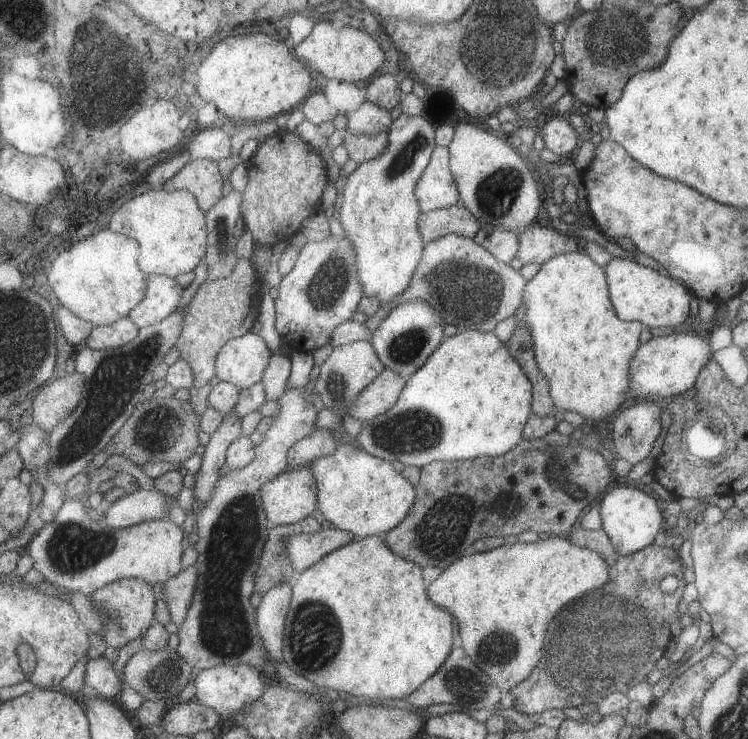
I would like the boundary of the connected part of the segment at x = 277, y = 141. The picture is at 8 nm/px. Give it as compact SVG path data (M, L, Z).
M282 129L278 134L262 142L256 156L248 163L249 182L245 190L243 202L243 218L246 228L254 236L255 244L262 247L274 247L280 242L290 243L300 232L303 232L306 222L311 216L324 211L322 196L330 182L328 164L322 153L304 140L296 131Z

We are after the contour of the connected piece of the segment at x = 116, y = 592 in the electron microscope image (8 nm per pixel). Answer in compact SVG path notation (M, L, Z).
M122 579L117 583L97 590L91 599L100 616L106 621L107 633L102 637L108 646L124 648L126 644L134 642L136 638L145 636L157 621L157 604L153 584L144 579Z

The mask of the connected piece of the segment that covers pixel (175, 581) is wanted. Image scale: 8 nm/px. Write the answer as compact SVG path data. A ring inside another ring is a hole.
M197 563L170 579L162 592L162 597L169 600L173 612L173 622L180 628L188 620L188 615L199 587L201 572Z

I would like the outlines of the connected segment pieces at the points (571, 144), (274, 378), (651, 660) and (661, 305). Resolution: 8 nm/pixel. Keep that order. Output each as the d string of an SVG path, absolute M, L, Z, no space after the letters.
M558 116L550 119L541 130L545 148L549 148L561 158L573 157L578 148L578 133L571 123Z
M274 355L269 370L266 371L264 385L267 399L281 400L289 388L289 382L293 376L294 357L290 355Z
M580 527L576 528L576 530L572 530L572 532L570 532L570 534L566 537L577 547L596 551L606 561L609 568L609 579L600 588L590 588L589 591L582 592L580 596L577 596L576 599L572 600L571 604L564 605L559 610L559 613L551 620L549 627L546 628L545 642L542 647L542 656L538 661L536 668L534 668L534 670L530 673L530 676L526 677L526 680L523 680L514 688L509 690L509 693L513 696L514 709L528 715L540 714L545 710L554 710L554 708L558 708L558 710L564 710L564 708L568 707L578 708L578 706L582 706L582 704L587 704L591 701L598 702L598 700L605 697L607 693L622 693L625 690L628 690L636 682L642 682L643 678L646 678L647 674L656 667L656 662L658 662L658 660L662 658L663 654L667 652L668 643L674 638L672 633L670 633L670 624L682 615L678 611L678 605L683 597L685 589L684 582L680 582L680 584L678 584L678 587L673 594L662 592L660 589L660 581L666 575L674 575L678 580L682 580L682 578L684 578L684 563L678 555L678 549L676 547L673 547L671 544L666 547L661 547L654 543L653 545L643 548L634 554L622 556L619 555L614 546L612 546L610 537L606 534L606 531L603 528L599 528L598 530L588 530Z
M614 257L604 268L609 293L612 304L614 305L616 314L623 321L641 322L644 328L656 328L659 326L670 326L677 330L689 315L689 306L692 292L686 292L686 286L678 284L674 279L662 276L650 267L640 265L631 258Z

